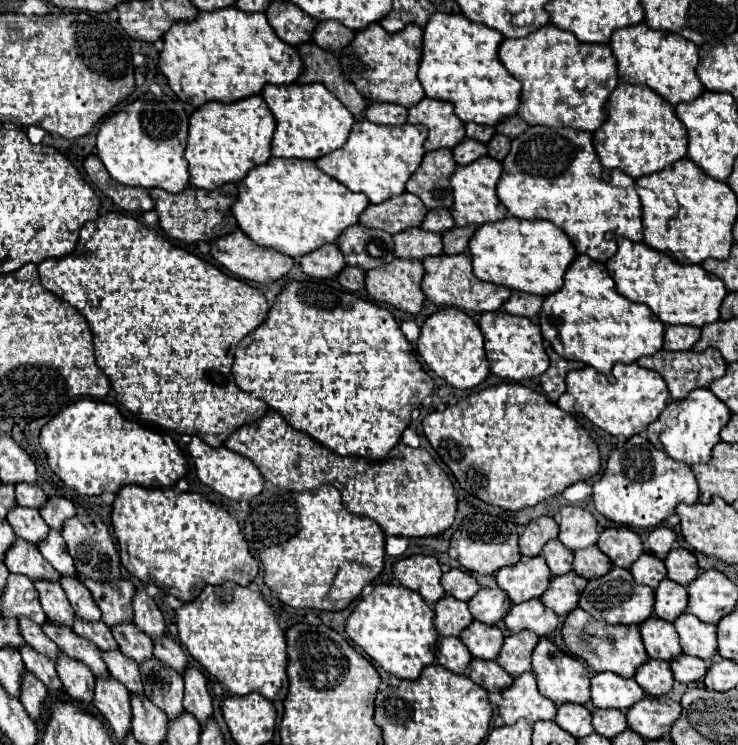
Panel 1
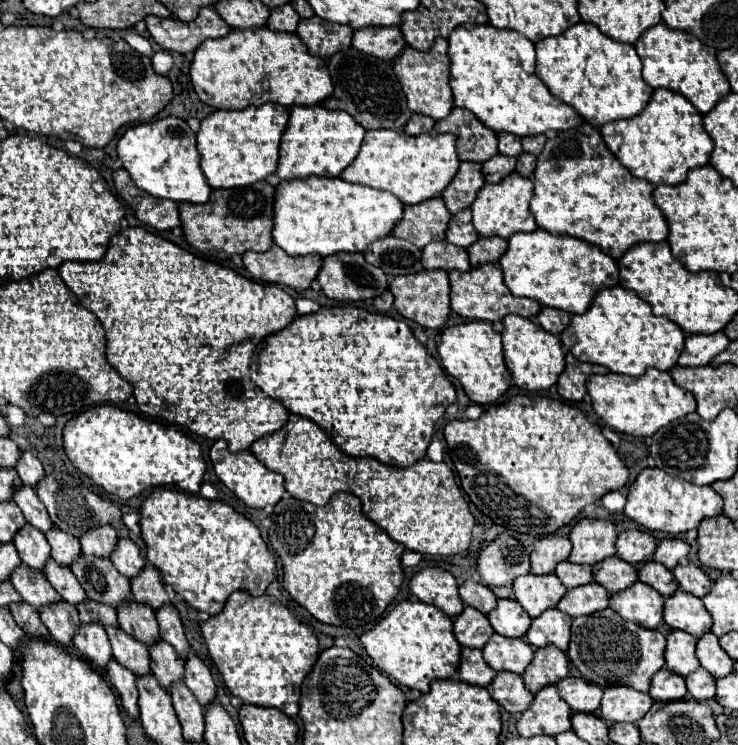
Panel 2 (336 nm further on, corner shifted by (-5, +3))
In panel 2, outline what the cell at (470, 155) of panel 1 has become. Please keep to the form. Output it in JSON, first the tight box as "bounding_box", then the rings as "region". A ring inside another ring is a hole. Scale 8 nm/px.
{"bounding_box":[483,154,515,182],"region":[[[497,154],[489,158],[489,162],[483,162],[483,174],[487,182],[499,182],[513,170],[515,170],[515,158],[509,158],[505,154]]]}

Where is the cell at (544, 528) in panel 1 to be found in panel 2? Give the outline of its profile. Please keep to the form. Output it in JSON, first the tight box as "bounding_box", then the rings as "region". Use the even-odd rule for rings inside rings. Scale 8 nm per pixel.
{"bounding_box":[531,534,571,574],"region":[[[549,534],[539,538],[531,552],[531,572],[533,574],[553,572],[559,562],[567,560],[569,552],[571,552],[571,542],[565,536]]]}

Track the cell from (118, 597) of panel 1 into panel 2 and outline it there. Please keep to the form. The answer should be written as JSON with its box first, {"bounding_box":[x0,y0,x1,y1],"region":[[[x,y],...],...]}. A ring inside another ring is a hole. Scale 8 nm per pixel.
{"bounding_box":[79,526,119,558],"region":[[[103,526],[103,528],[95,528],[83,534],[79,542],[81,542],[83,554],[97,556],[97,558],[109,558],[119,540],[117,540],[117,532],[113,526]]]}

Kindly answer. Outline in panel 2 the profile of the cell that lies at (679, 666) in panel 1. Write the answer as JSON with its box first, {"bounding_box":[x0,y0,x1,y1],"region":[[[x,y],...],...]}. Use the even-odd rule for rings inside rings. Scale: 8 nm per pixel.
{"bounding_box":[685,668,715,700],"region":[[[705,668],[687,674],[685,680],[687,680],[687,690],[695,700],[709,700],[715,696],[715,678]]]}

